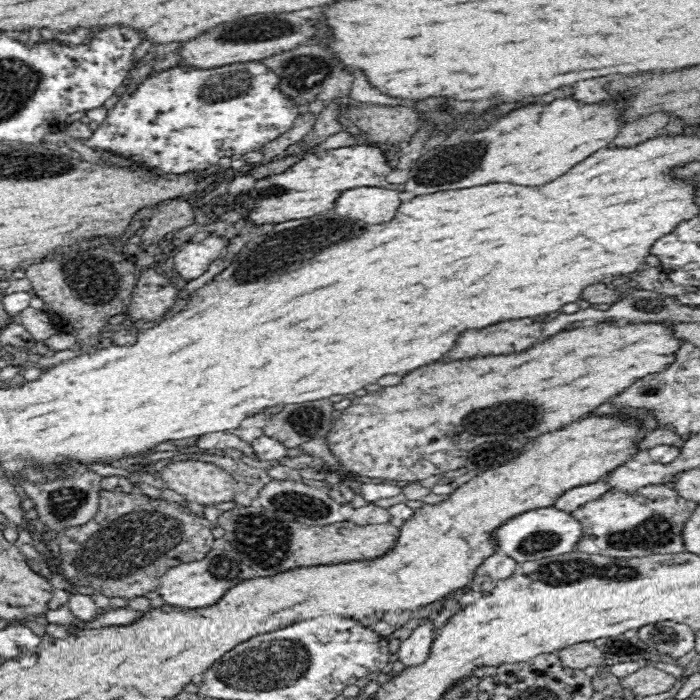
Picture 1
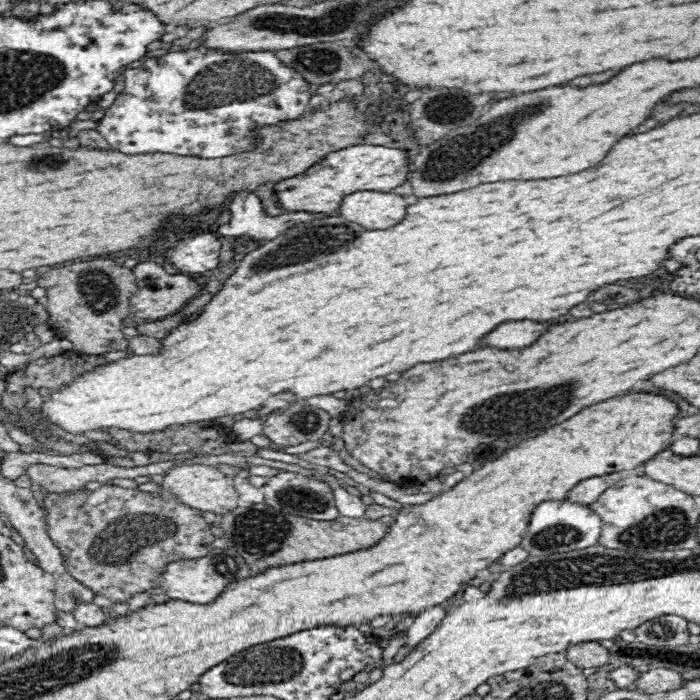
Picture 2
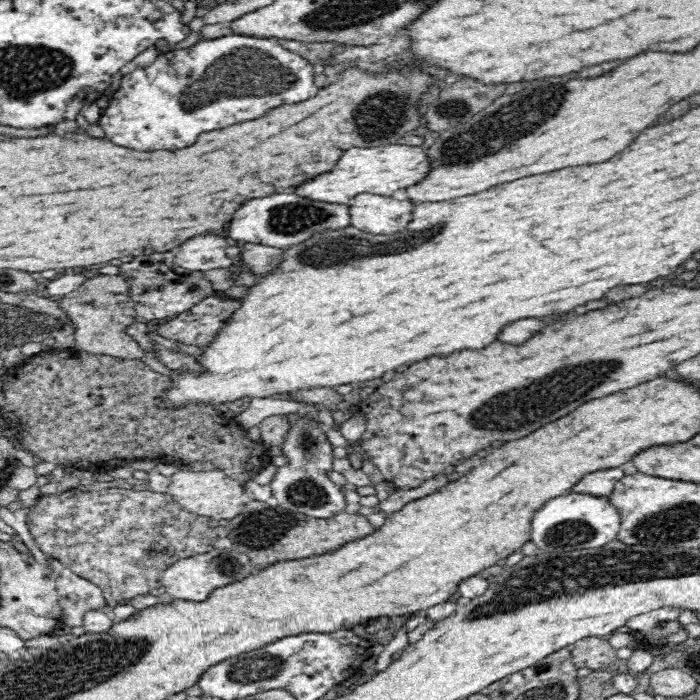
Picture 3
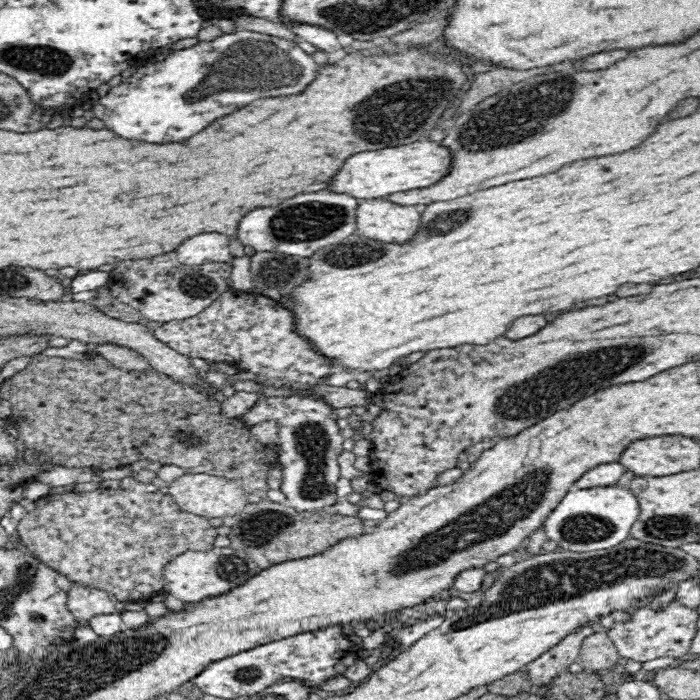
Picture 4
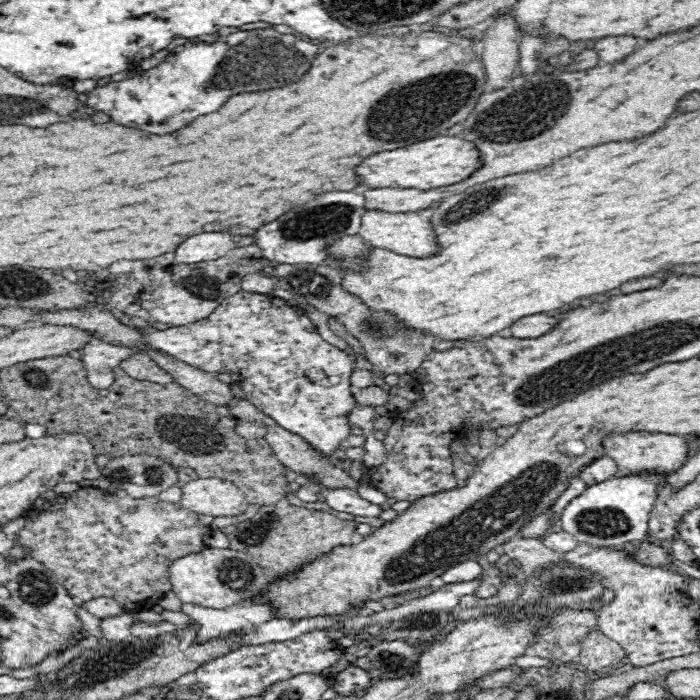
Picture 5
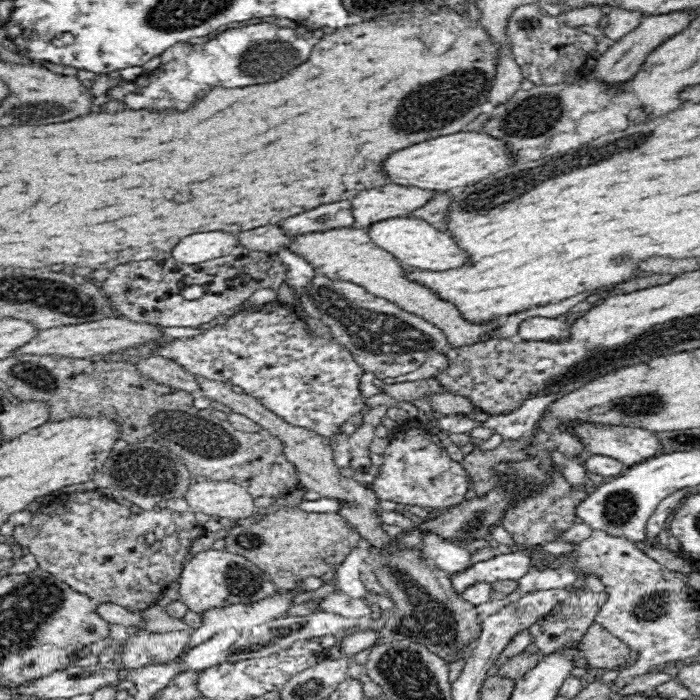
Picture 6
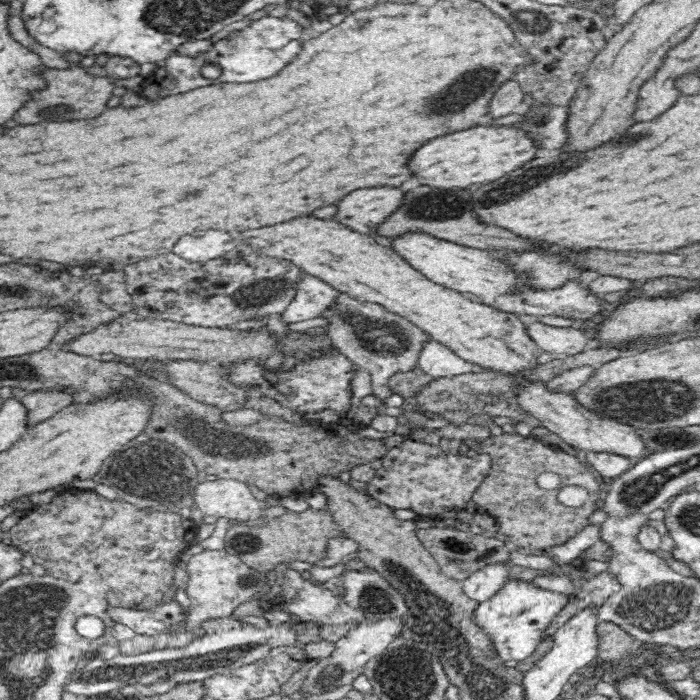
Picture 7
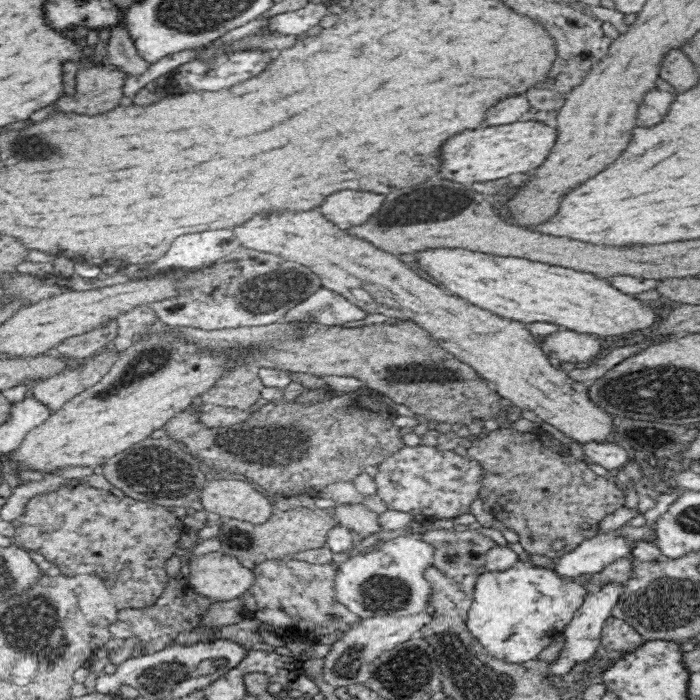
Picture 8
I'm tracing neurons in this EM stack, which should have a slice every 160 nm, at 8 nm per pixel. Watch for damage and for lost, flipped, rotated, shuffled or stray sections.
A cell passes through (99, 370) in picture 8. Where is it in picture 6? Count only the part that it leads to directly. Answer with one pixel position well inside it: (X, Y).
(15, 419)

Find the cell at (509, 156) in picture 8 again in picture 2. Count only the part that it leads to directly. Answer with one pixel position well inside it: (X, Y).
(359, 168)

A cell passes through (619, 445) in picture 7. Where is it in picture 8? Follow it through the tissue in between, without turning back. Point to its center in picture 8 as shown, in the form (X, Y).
(504, 352)

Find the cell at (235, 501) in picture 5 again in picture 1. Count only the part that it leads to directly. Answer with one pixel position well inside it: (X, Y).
(204, 483)

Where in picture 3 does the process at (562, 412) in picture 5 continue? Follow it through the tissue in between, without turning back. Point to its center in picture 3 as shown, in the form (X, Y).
(416, 562)

